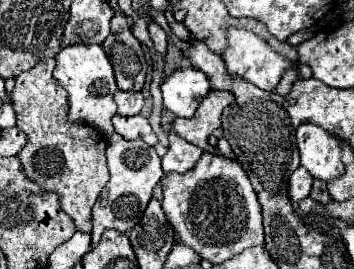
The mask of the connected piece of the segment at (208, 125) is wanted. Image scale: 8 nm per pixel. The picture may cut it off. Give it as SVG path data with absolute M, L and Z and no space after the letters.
M210 91L198 105L196 115L192 119L176 119L172 123L172 131L178 137L188 139L190 143L200 143L205 152L215 154L217 146L208 145L206 141L220 127L222 109L228 107L232 101L234 95L230 91Z

